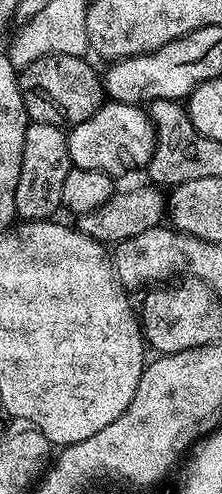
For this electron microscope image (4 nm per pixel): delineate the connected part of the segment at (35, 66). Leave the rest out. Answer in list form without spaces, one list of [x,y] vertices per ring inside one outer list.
[[[53,54],[45,58],[37,58],[37,62],[33,62],[18,73],[23,105],[28,117],[34,123],[70,130],[85,122],[85,118],[93,118],[93,114],[105,102],[105,89],[100,73],[95,73],[95,68],[89,61],[90,59],[73,54]]]

